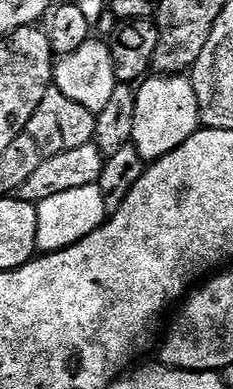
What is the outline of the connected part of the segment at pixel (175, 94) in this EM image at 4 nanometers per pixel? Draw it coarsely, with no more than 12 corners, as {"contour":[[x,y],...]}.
{"contour":[[153,74],[135,93],[131,144],[174,152],[202,127],[192,79]]}

